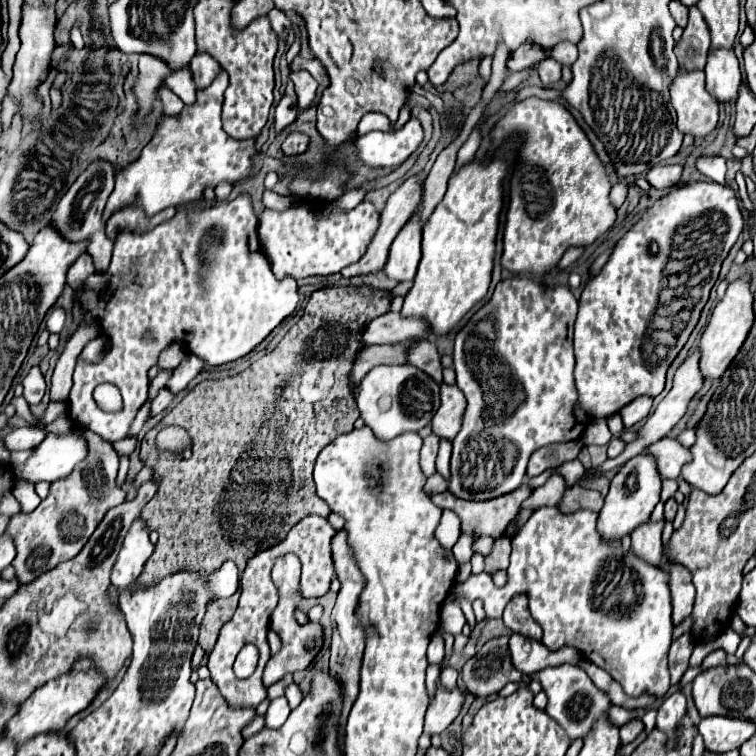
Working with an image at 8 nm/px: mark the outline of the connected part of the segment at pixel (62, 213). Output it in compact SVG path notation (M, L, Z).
M94 161L88 165L88 169L74 181L74 185L66 191L66 195L62 197L62 201L58 203L52 219L50 219L50 225L66 239L66 241L72 241L72 243L78 243L78 241L88 241L86 245L86 253L92 257L94 261L94 267L98 273L106 271L106 265L110 261L110 253L112 253L112 245L110 245L110 239L106 237L104 233L104 221L102 221L102 211L104 211L104 205L110 197L114 189L114 169L108 161Z

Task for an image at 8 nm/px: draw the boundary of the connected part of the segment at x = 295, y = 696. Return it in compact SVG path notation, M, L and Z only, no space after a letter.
M290 683L290 685L286 685L286 689L284 689L284 697L288 699L290 707L296 707L296 705L302 701L302 691L300 691L298 685Z

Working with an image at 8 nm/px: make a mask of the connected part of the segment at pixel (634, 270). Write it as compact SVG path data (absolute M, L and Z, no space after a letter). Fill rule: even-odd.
M698 181L698 183L680 185L674 191L666 193L662 199L658 199L644 213L644 217L616 243L604 269L584 287L580 297L578 319L574 325L574 355L576 355L574 377L580 395L580 407L590 417L606 419L618 413L624 405L628 405L636 397L642 395L656 397L662 393L666 371L670 363L676 359L676 355L680 353L680 349L686 345L688 337L697 325L700 313L708 301L710 289L718 279L722 261L726 259L742 229L744 229L744 217L738 207L736 193L728 185L720 185L714 181ZM722 221L726 225L726 234L723 241L718 241L718 233L724 233ZM664 257L666 259L670 257L670 261L676 265L690 263L690 269L664 269Z

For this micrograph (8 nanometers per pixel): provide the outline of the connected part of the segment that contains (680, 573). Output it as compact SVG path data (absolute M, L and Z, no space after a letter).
M662 563L666 571L670 571L670 591L672 591L672 621L678 625L682 619L686 619L692 613L694 605L694 585L690 581L690 571L682 565L670 565Z

